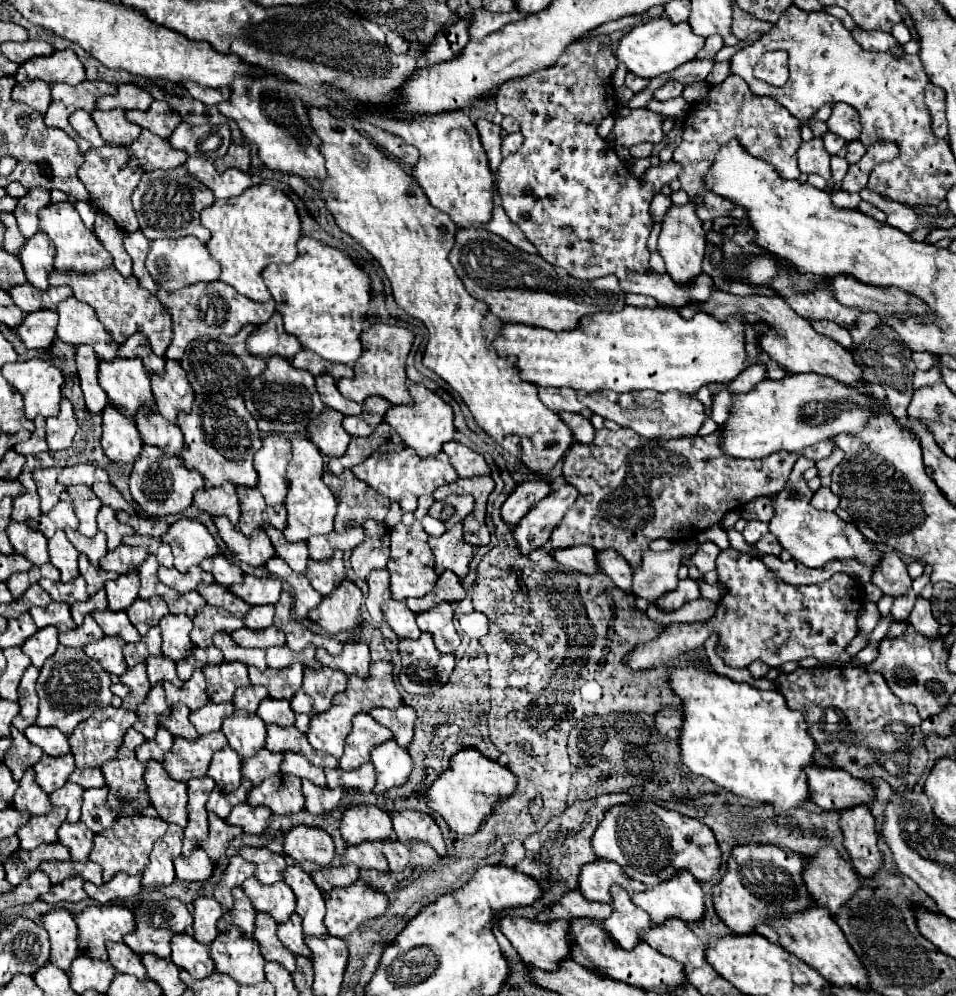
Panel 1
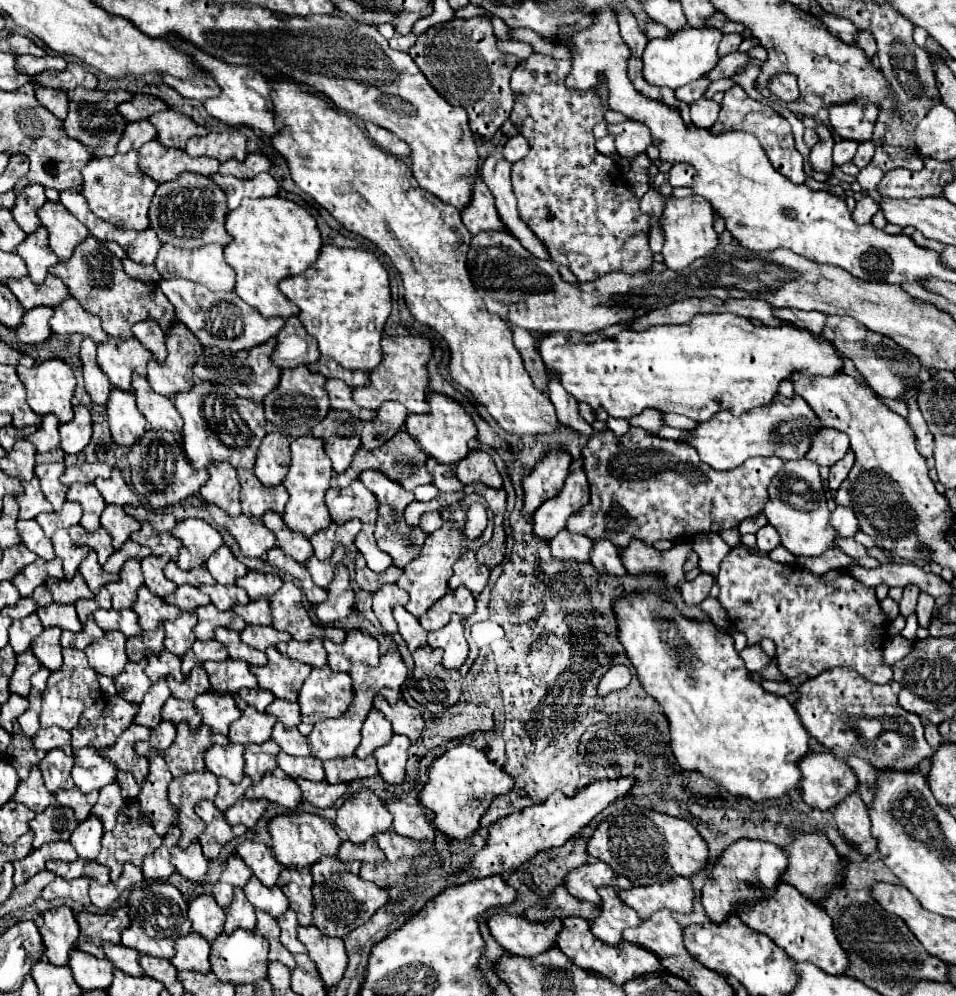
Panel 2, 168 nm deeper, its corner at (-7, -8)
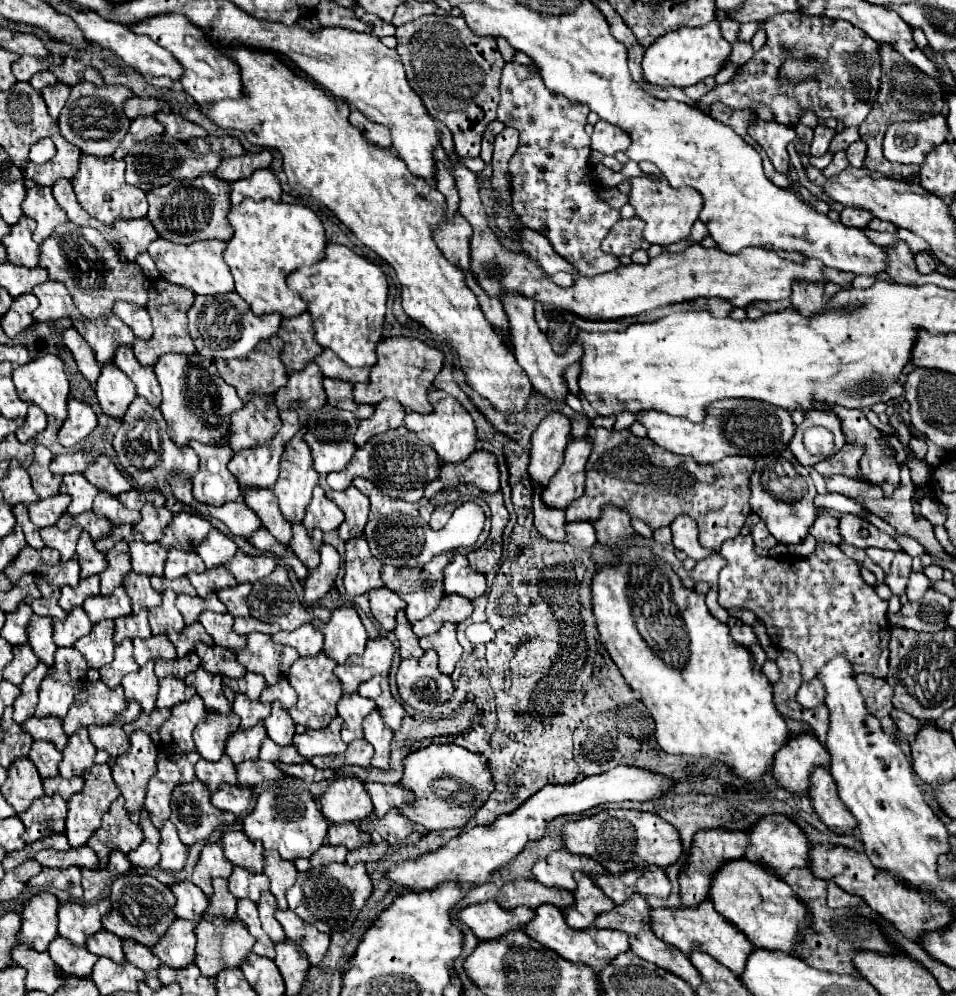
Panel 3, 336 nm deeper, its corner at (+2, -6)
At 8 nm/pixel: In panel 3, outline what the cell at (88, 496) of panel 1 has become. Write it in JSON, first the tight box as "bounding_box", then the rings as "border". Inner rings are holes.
{"bounding_box":[60,472,98,516],"border":[[[74,472],[74,474],[64,474],[60,492],[72,496],[68,512],[74,514],[74,516],[78,516],[80,512],[92,510],[92,500],[98,494],[98,488],[92,486],[92,484],[88,484],[88,480],[84,478],[84,474]]]}

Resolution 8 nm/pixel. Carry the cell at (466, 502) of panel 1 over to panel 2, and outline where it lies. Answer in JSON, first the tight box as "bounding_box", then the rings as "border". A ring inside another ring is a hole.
{"bounding_box":[397,496,479,616],"border":[[[465,496],[465,498],[457,500],[457,502],[453,502],[451,506],[447,506],[445,510],[441,510],[443,526],[437,532],[433,532],[433,534],[429,534],[425,538],[419,556],[403,568],[403,574],[397,580],[397,586],[401,586],[403,590],[409,592],[409,602],[405,604],[405,610],[411,612],[413,616],[421,616],[427,608],[431,608],[449,590],[447,582],[449,582],[449,574],[453,574],[451,566],[459,558],[461,550],[465,550],[465,548],[479,548],[475,544],[477,540],[469,542],[465,538],[465,514],[467,514],[467,510],[469,510],[469,506],[473,502],[479,502],[479,500]],[[453,522],[455,522],[455,528],[453,528]]]}

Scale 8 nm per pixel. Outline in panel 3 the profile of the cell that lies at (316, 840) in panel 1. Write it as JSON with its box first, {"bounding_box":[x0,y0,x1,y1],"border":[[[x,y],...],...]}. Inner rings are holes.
{"bounding_box":[242,776,330,860],"border":[[[284,776],[284,780],[264,786],[258,794],[254,810],[242,820],[242,830],[252,842],[260,840],[266,850],[278,850],[284,860],[310,858],[324,844],[328,826],[330,822],[320,812],[316,798],[292,776]]]}

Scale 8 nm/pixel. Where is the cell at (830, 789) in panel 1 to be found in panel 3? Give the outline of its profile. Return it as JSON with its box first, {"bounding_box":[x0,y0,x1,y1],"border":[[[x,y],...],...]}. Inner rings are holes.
{"bounding_box":[772,732,828,792],"border":[[[812,732],[792,734],[776,752],[772,776],[790,792],[806,792],[810,788],[810,772],[816,766],[828,766],[828,752]]]}

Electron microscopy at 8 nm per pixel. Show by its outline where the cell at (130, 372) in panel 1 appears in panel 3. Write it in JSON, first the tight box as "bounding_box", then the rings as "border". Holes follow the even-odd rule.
{"bounding_box":[74,314,132,364],"border":[[[114,314],[108,318],[96,320],[74,320],[74,328],[88,340],[94,348],[96,360],[106,364],[112,362],[112,356],[118,346],[132,346],[132,330]]]}

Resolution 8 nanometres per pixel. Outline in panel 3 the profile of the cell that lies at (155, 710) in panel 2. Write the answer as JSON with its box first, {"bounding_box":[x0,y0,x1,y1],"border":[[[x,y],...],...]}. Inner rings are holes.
{"bounding_box":[122,660,158,712],"border":[[[150,660],[138,672],[124,676],[122,688],[126,692],[126,700],[136,700],[142,706],[142,712],[152,712],[156,694],[158,694],[158,678],[154,674],[154,662]]]}

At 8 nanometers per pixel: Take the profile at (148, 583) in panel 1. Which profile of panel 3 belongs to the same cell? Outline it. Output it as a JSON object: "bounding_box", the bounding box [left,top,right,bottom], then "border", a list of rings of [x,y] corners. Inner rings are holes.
{"bounding_box":[130,542,168,576],"border":[[[132,542],[130,546],[130,560],[132,560],[132,570],[146,574],[146,576],[162,576],[164,572],[164,562],[168,556],[168,550],[160,544],[148,544],[148,542]]]}

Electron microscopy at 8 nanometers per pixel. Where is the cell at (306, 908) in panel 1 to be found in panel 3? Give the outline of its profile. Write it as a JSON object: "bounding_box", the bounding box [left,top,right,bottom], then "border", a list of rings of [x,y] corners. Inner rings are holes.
{"bounding_box":[264,850,298,910],"border":[[[264,850],[264,874],[270,878],[270,890],[276,896],[278,908],[288,910],[286,890],[294,884],[296,874],[298,874],[294,862],[288,862],[288,860],[280,858],[278,852]]]}

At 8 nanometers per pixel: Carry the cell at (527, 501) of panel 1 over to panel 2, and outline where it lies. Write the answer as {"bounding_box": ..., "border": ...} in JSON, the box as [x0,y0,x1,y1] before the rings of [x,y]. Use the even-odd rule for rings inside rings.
{"bounding_box":[523,450,571,516],"border":[[[547,450],[545,458],[535,466],[533,472],[523,480],[523,516],[531,516],[545,500],[561,492],[569,474],[571,456],[563,450]]]}

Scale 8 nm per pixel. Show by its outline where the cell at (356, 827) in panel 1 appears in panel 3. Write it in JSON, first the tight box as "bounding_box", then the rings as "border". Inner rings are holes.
{"bounding_box":[320,774,372,822],"border":[[[346,774],[326,788],[320,796],[320,808],[330,822],[358,822],[372,814],[372,800],[364,784],[354,774]]]}

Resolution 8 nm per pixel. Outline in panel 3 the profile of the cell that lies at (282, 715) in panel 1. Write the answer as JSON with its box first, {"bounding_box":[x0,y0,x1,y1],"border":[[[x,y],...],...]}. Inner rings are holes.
{"bounding_box":[260,680,296,708],"border":[[[278,680],[276,684],[270,684],[264,688],[264,692],[260,694],[262,702],[280,702],[284,704],[284,708],[290,708],[292,704],[296,704],[296,692],[294,688],[288,684],[288,680]]]}

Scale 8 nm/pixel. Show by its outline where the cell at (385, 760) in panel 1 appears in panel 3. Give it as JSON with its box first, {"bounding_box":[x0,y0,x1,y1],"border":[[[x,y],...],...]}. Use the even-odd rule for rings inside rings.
{"bounding_box":[362,710,392,770],"border":[[[372,710],[368,718],[362,724],[364,738],[374,746],[374,758],[372,766],[388,770],[388,758],[390,758],[390,742],[392,742],[392,730],[384,724],[380,710]]]}

